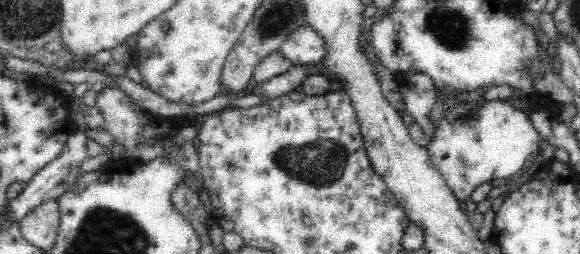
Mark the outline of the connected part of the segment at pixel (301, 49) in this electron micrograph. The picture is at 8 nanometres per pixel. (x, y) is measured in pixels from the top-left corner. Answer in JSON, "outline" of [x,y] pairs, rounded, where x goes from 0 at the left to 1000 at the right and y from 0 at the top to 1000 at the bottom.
{"outline":[[[534,102],[514,110],[478,201],[507,256],[550,252],[562,213],[555,146]]]}

